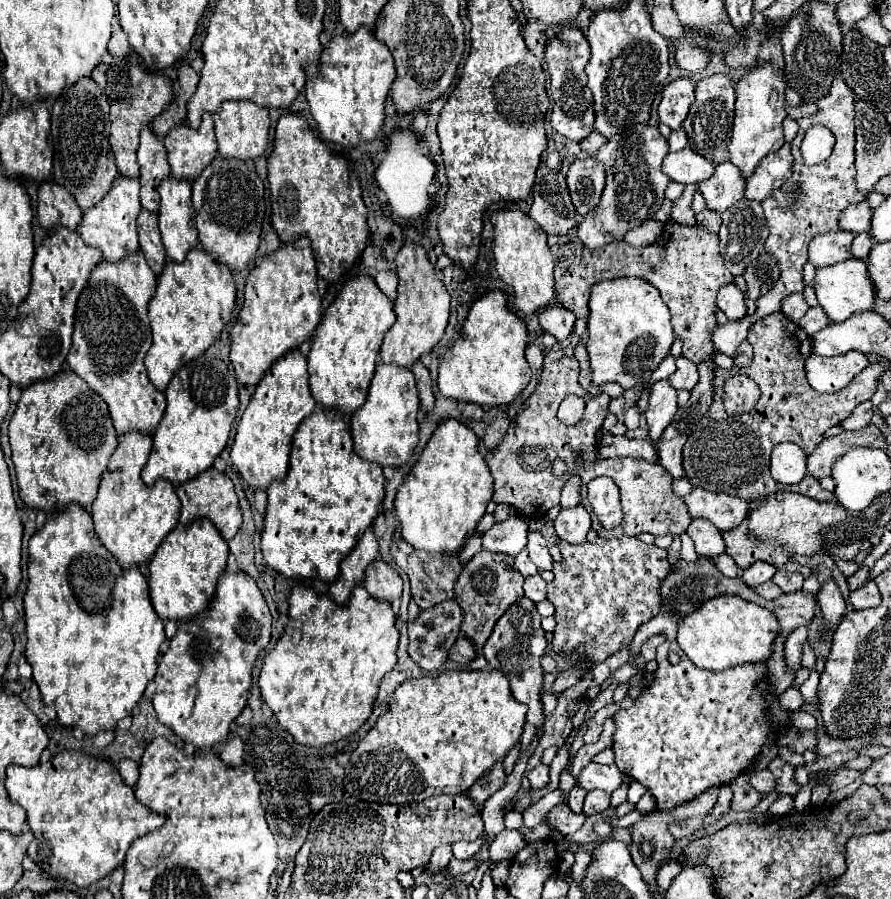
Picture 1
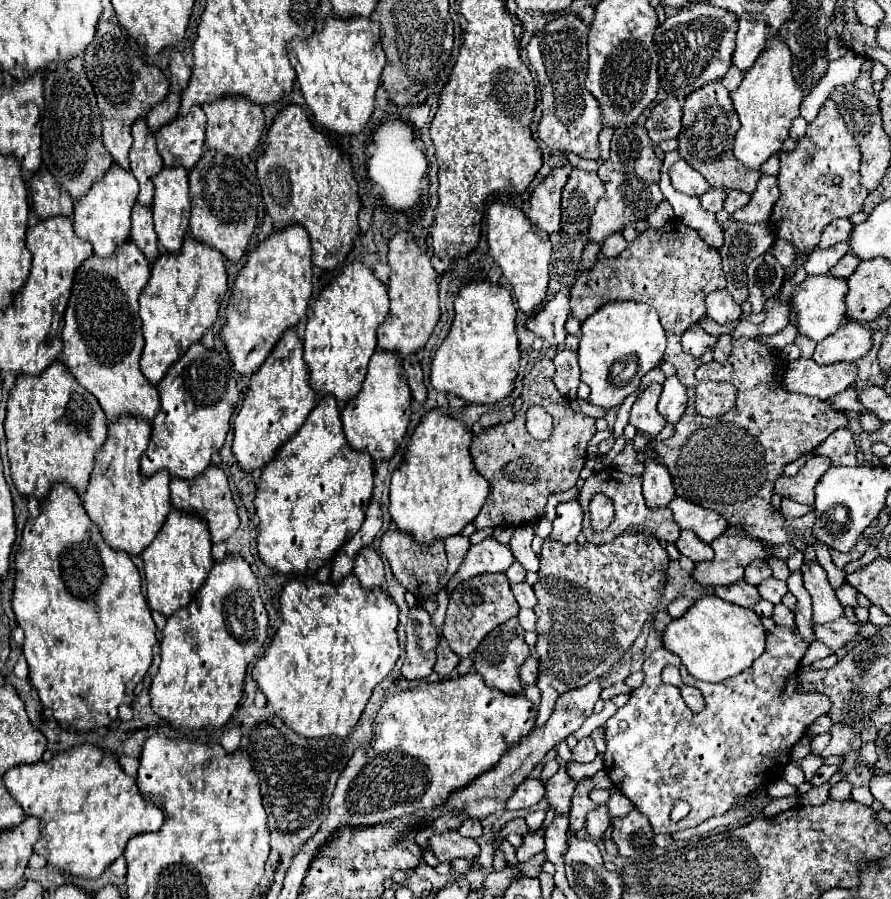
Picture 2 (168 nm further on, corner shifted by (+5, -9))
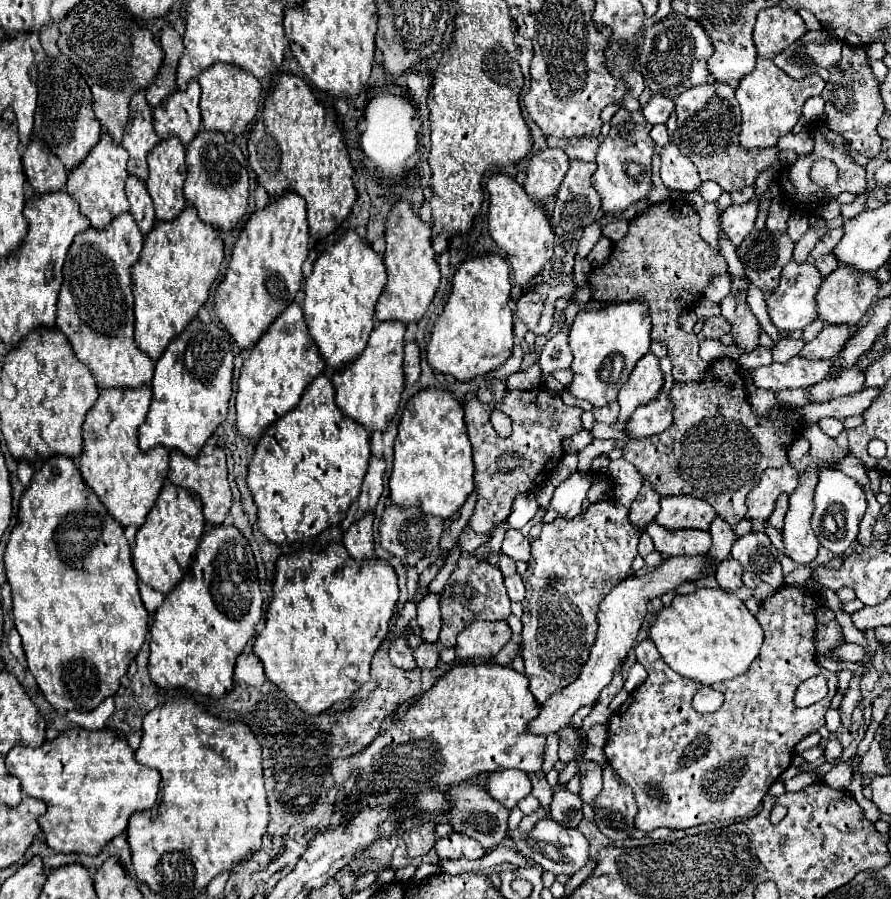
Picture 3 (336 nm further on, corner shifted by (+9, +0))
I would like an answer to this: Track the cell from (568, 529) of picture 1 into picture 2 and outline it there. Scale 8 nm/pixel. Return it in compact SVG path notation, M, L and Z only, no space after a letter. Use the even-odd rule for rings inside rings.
M566 501L556 507L556 519L554 519L554 531L552 539L562 541L562 543L572 543L576 541L578 533L582 531L582 521L584 521L584 511L578 501Z

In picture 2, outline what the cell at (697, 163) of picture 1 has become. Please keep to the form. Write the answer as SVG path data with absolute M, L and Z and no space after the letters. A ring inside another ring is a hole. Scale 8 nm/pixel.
M678 159L670 171L670 181L672 181L672 187L684 195L692 195L692 197L700 197L704 195L708 189L710 189L710 183L698 173L694 171L684 159Z

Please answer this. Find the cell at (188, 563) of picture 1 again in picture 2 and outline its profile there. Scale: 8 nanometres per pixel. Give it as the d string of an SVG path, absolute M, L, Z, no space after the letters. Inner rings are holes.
M172 509L166 523L162 525L158 537L142 551L144 559L144 579L146 579L146 595L152 611L162 615L172 615L178 609L186 607L190 599L198 593L202 583L206 581L214 559L212 559L212 541L206 523L198 515L182 513Z

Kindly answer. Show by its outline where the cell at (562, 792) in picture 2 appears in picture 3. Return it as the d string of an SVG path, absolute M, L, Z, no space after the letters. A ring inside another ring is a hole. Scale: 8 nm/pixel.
M542 770L540 772L532 772L530 780L532 780L532 796L536 796L540 800L542 808L550 808L554 792L552 792L552 786L546 782Z

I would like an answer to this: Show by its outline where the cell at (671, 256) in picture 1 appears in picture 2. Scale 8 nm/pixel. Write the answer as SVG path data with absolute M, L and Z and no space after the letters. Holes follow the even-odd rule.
M670 219L664 227L654 229L648 227L640 233L622 253L620 257L602 257L598 255L596 267L592 271L580 273L576 283L572 285L572 315L580 321L598 311L604 303L610 301L644 301L660 313L660 323L668 337L668 347L664 351L664 361L676 367L676 377L686 387L696 387L694 373L702 365L700 359L682 351L680 337L682 333L698 323L706 315L706 295L722 289L726 285L726 277L722 271L720 253L700 239L700 235L684 225L680 219Z

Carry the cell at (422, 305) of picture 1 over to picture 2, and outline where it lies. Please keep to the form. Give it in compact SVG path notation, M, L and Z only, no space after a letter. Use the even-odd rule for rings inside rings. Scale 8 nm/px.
M410 231L396 233L390 239L388 247L388 263L392 267L388 283L390 311L384 323L378 327L378 345L384 351L394 351L400 357L408 357L424 347L440 319L438 273L430 263L426 247L422 247Z

